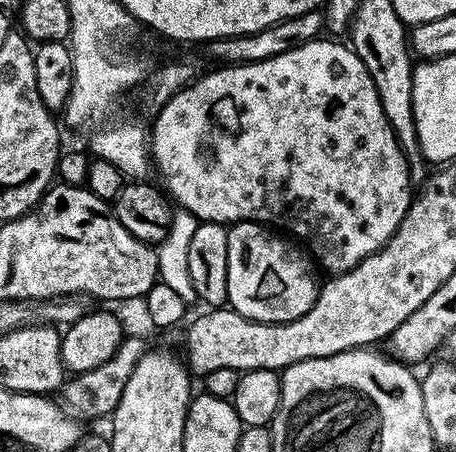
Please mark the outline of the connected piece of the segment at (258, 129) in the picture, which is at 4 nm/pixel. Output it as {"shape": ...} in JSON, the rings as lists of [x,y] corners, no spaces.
{"shape":[[[318,38],[303,46],[295,46],[295,50],[287,50],[287,54],[279,54],[263,62],[214,67],[217,68],[214,72],[206,71],[191,86],[175,94],[175,98],[171,98],[171,102],[164,104],[160,112],[156,113],[154,120],[157,121],[153,128],[151,124],[152,167],[161,175],[160,183],[164,191],[184,211],[196,216],[198,221],[210,220],[213,224],[225,224],[224,226],[232,226],[241,220],[256,220],[258,224],[266,226],[282,224],[286,233],[294,232],[298,241],[306,240],[309,243],[308,251],[312,259],[320,267],[322,264],[329,274],[350,272],[359,262],[380,250],[403,222],[411,203],[409,161],[405,159],[405,151],[399,146],[387,122],[387,114],[383,114],[375,82],[371,74],[367,74],[367,66],[363,66],[352,47],[345,42],[337,43],[341,42],[333,38]]]}

